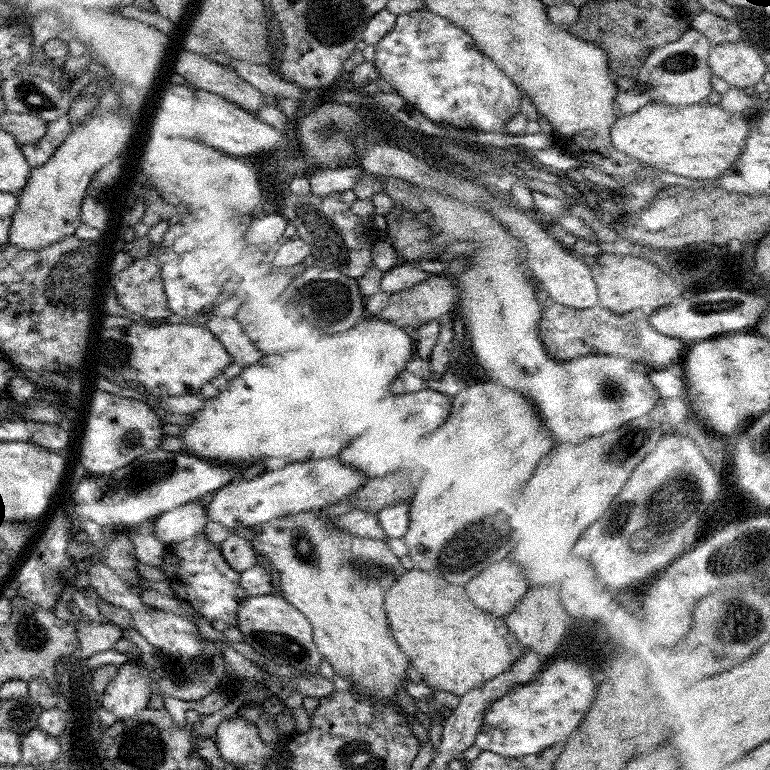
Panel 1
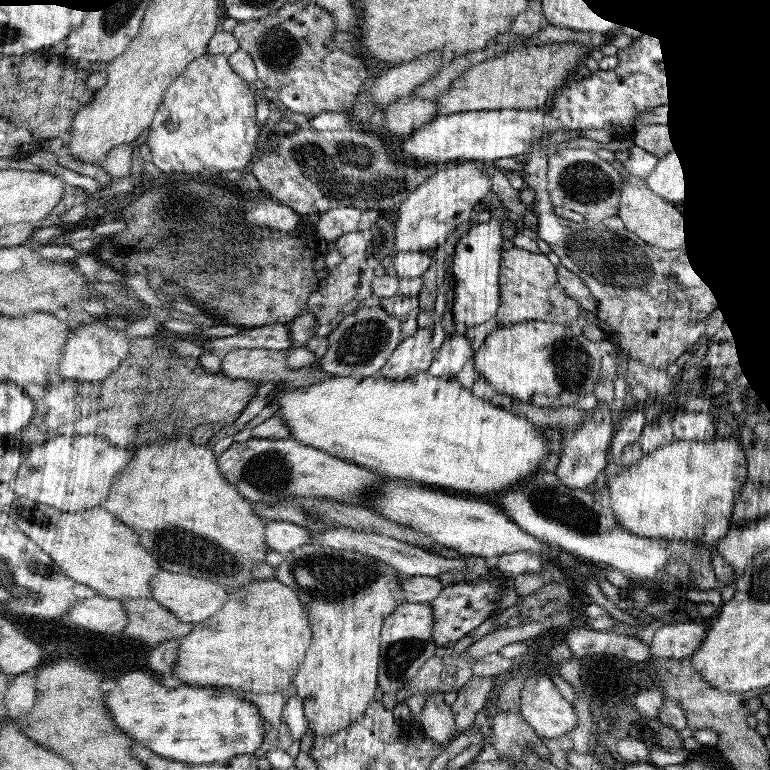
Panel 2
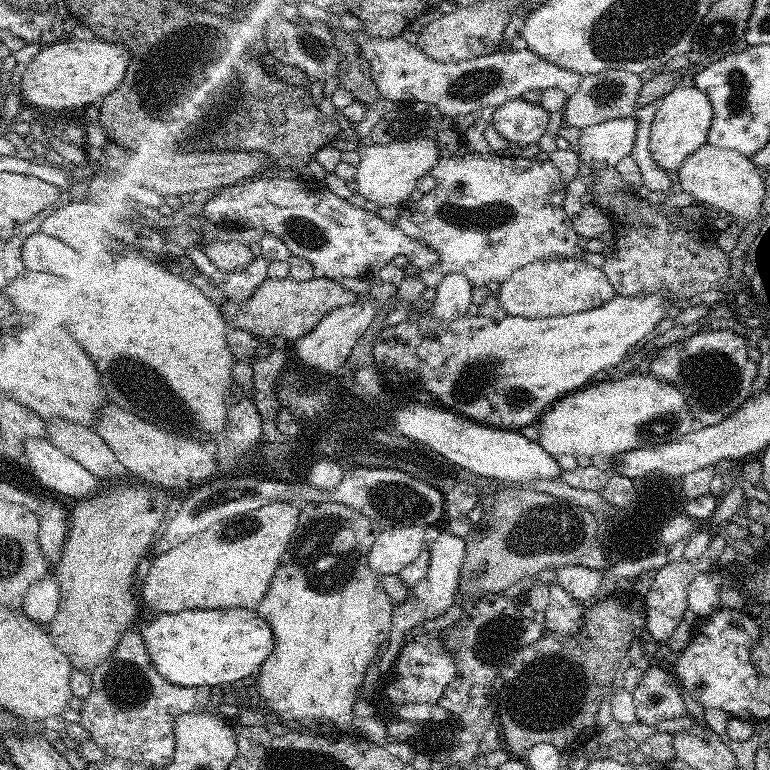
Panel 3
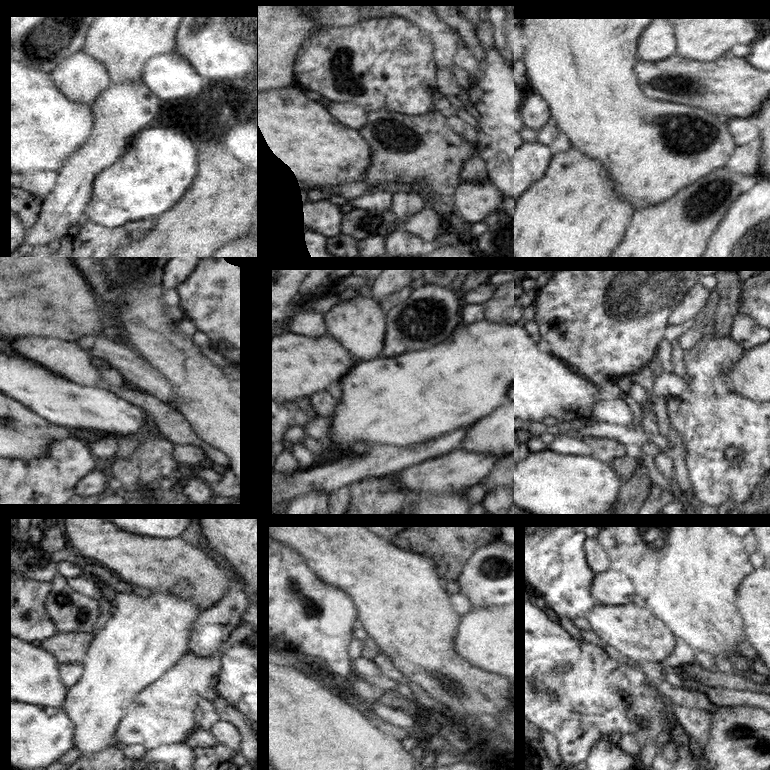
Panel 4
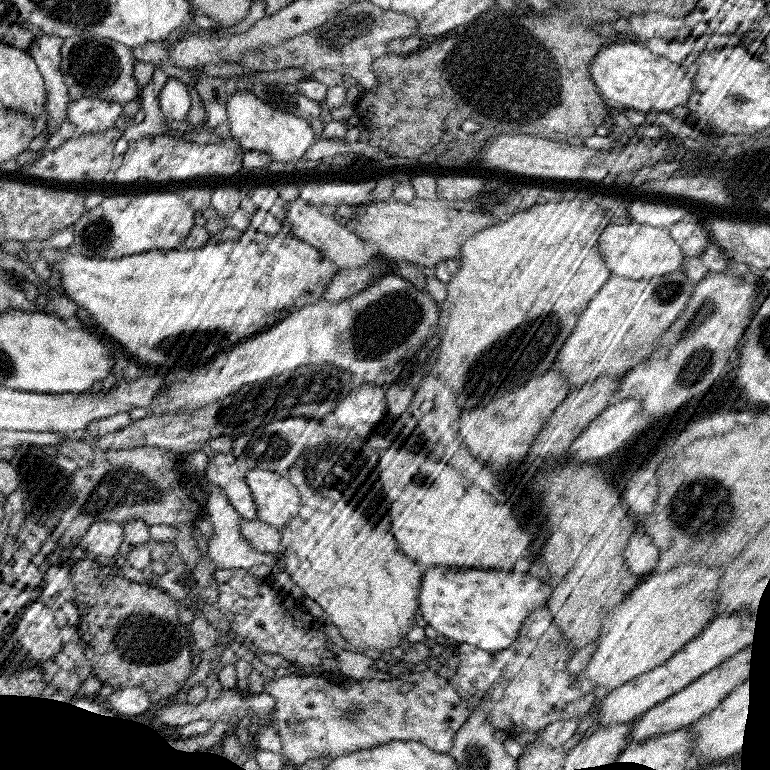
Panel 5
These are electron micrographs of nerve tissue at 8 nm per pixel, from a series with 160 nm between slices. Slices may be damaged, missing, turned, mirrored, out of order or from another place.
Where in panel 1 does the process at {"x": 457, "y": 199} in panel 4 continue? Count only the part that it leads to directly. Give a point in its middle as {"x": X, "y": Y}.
{"x": 130, "y": 693}

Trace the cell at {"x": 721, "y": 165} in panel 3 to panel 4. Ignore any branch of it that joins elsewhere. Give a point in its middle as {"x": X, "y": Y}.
{"x": 146, "y": 637}

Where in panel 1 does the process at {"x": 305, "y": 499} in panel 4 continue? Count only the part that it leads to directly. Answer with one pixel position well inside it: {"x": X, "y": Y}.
{"x": 188, "y": 521}

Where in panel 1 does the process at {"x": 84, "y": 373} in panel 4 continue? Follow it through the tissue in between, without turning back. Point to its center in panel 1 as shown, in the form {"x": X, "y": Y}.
{"x": 201, "y": 73}

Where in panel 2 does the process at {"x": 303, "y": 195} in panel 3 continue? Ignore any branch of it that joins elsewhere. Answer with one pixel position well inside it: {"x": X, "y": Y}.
{"x": 362, "y": 343}

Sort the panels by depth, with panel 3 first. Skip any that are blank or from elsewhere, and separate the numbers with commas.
3, 5, 2, 1, 4

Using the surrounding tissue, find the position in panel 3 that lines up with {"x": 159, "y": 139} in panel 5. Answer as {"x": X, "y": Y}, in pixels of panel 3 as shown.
{"x": 530, "y": 164}

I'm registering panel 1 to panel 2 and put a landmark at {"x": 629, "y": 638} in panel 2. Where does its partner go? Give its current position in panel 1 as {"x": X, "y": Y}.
{"x": 46, "y": 609}

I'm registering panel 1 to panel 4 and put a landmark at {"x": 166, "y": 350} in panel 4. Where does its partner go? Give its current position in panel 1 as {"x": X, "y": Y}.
{"x": 362, "y": 102}

